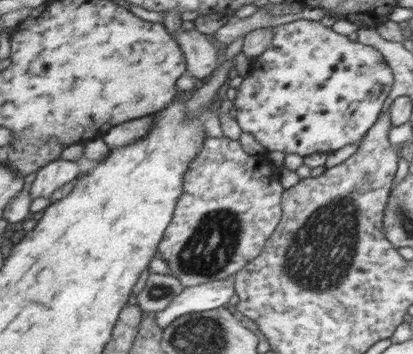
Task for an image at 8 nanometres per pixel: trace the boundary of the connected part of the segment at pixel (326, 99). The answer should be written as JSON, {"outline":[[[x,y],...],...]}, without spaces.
{"outline":[[[300,19],[286,23],[286,25],[280,25],[278,29],[274,29],[274,37],[272,37],[270,47],[252,60],[248,78],[244,79],[237,88],[236,99],[233,101],[233,116],[235,121],[239,123],[241,130],[246,131],[246,133],[252,133],[255,139],[268,152],[283,151],[285,154],[297,153],[302,157],[312,155],[312,153],[330,153],[340,149],[340,147],[344,147],[344,145],[355,143],[365,135],[386,108],[392,86],[392,70],[378,49],[374,49],[374,47],[359,43],[358,41],[349,41],[348,37],[335,33],[330,27],[324,27],[320,20]]]}

